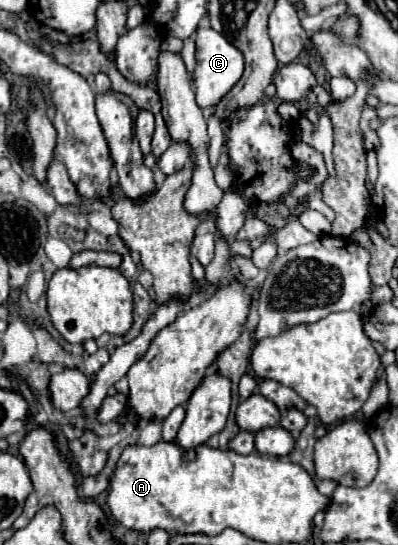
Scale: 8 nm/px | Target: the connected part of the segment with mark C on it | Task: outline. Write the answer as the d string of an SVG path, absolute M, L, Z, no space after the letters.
M197 28L195 44L197 44L197 52L195 52L197 66L191 74L191 80L193 80L195 100L197 100L199 108L207 110L213 104L217 104L241 78L241 74L243 74L243 54L233 44L229 44L219 32L215 32L213 28Z

